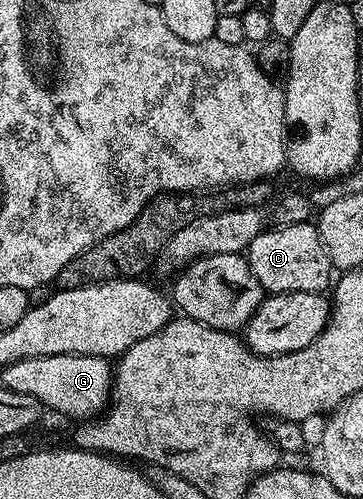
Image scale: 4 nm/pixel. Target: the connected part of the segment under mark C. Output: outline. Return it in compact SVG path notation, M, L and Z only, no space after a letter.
M317 224L280 225L279 229L263 228L256 239L252 239L248 250L250 270L262 284L263 290L270 295L296 291L325 294L332 285L332 266L328 251L318 234Z

